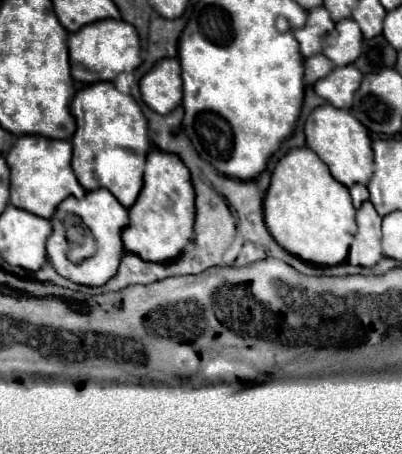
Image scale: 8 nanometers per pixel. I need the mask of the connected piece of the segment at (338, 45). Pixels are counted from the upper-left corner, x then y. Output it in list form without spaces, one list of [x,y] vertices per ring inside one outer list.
[[[343,19],[335,25],[331,33],[325,35],[323,55],[327,55],[335,65],[351,65],[361,55],[363,33],[353,19]]]

